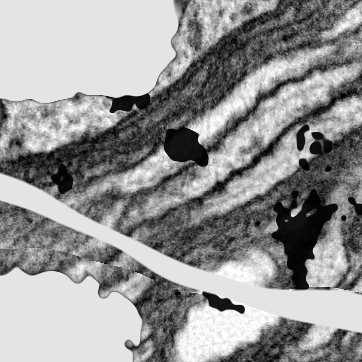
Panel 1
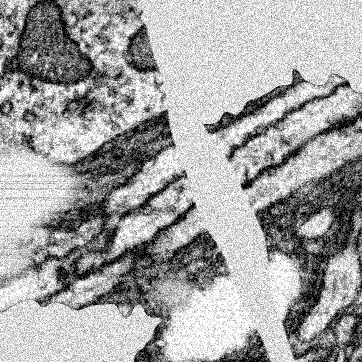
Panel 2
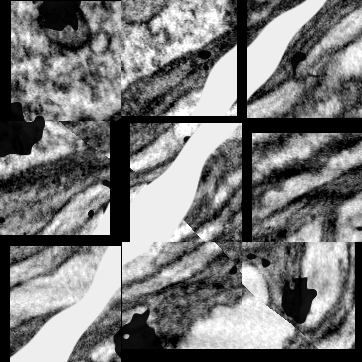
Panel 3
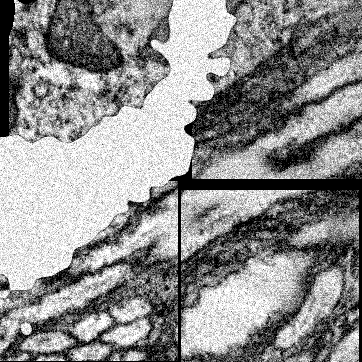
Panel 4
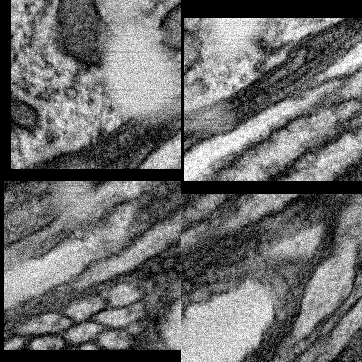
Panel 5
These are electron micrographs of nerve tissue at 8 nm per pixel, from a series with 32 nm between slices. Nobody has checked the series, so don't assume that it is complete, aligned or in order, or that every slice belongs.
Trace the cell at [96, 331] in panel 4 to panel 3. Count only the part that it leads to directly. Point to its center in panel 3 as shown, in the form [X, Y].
[103, 353]

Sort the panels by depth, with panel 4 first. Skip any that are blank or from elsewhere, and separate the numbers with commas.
4, 2, 1, 5, 3

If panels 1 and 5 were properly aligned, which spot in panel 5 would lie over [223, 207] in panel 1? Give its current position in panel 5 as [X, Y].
[232, 227]

